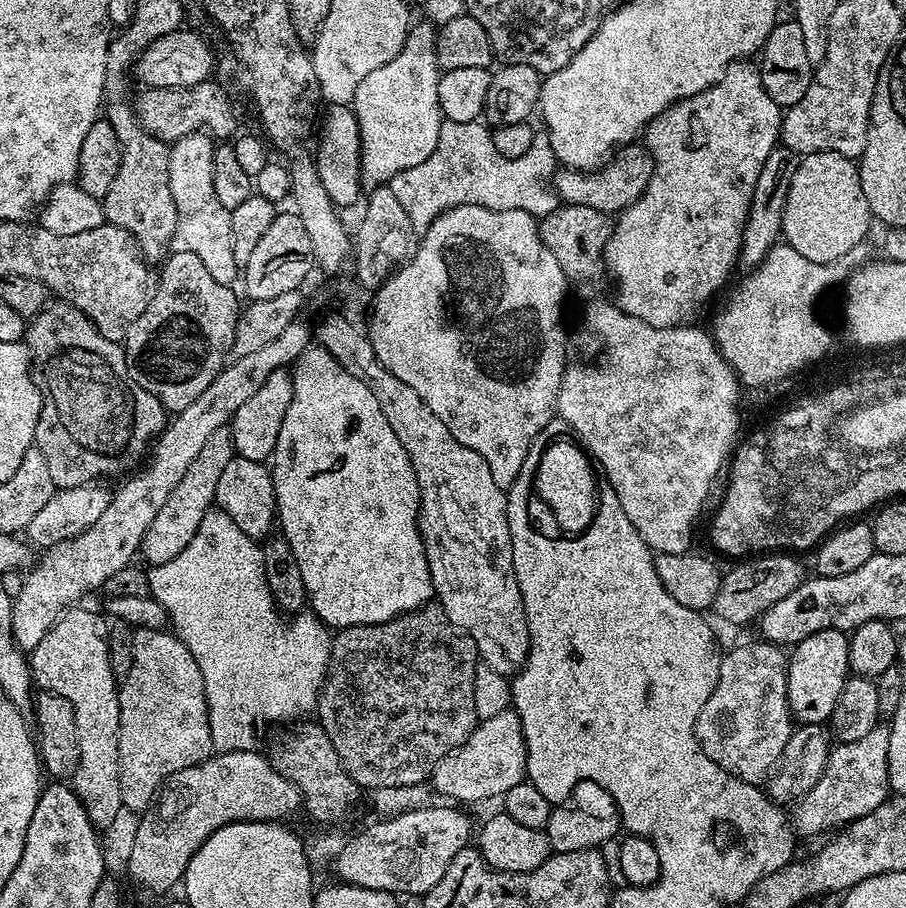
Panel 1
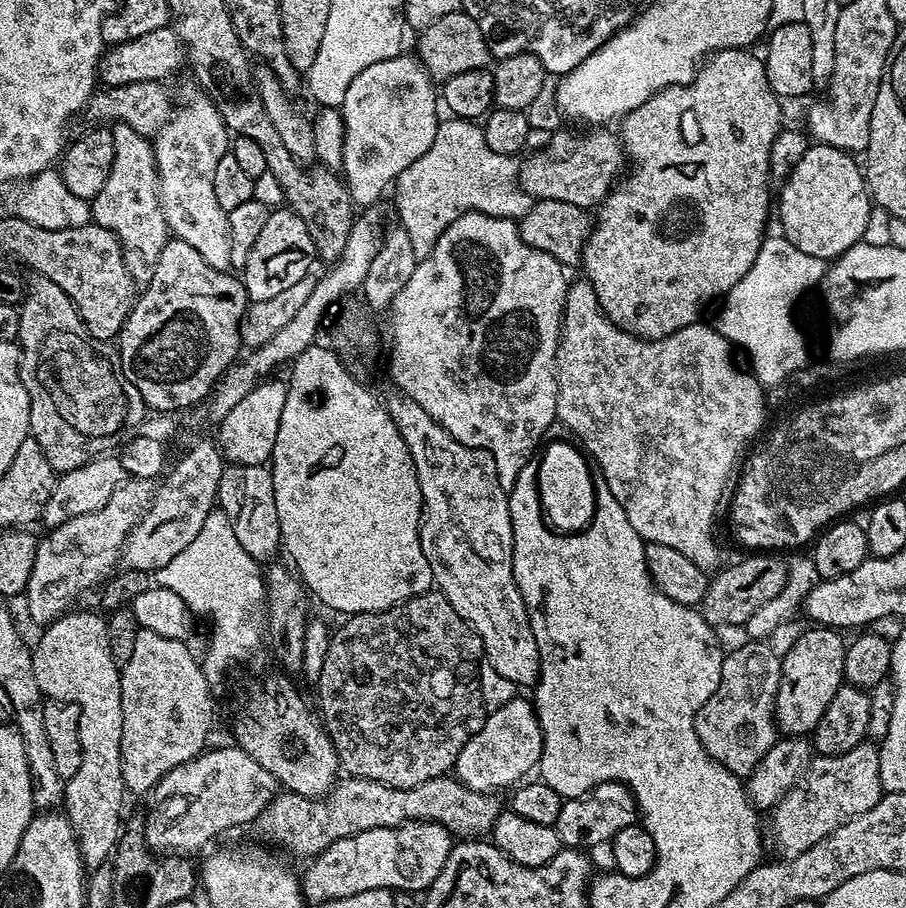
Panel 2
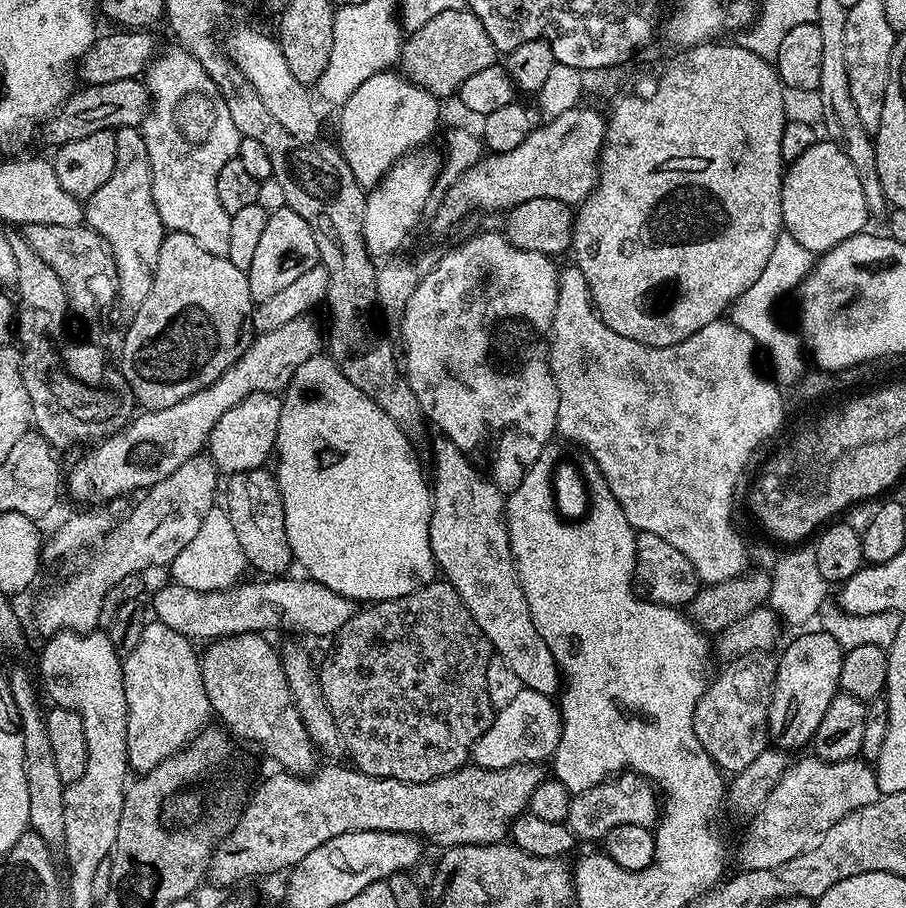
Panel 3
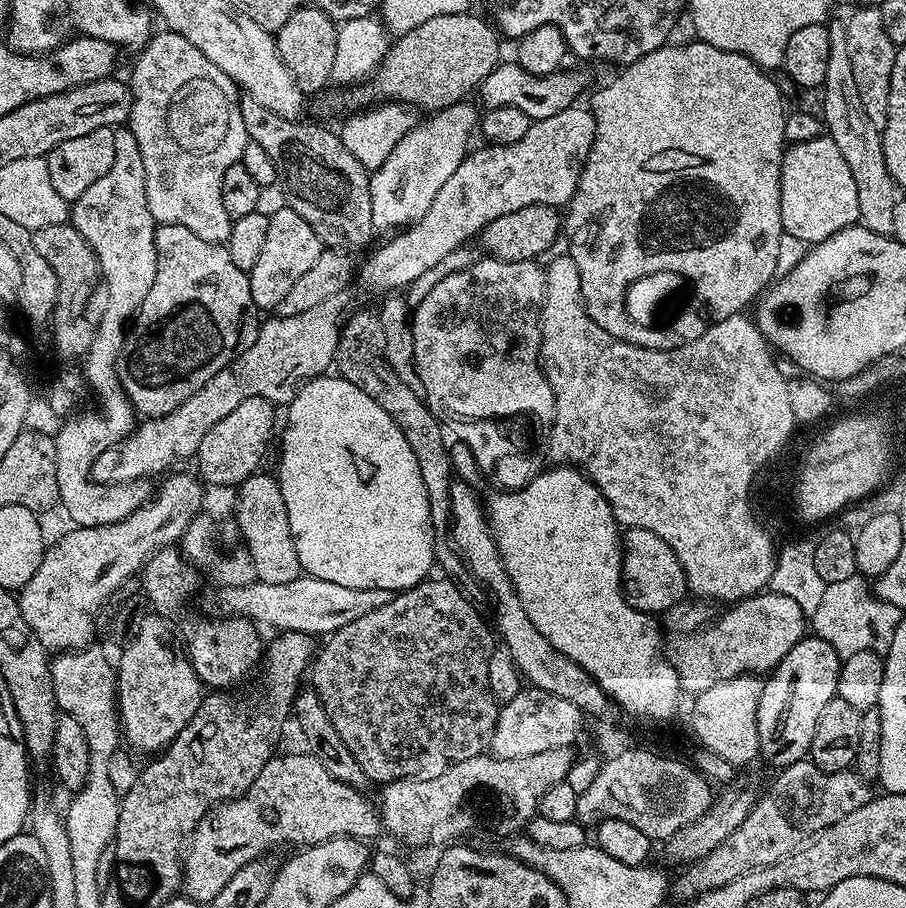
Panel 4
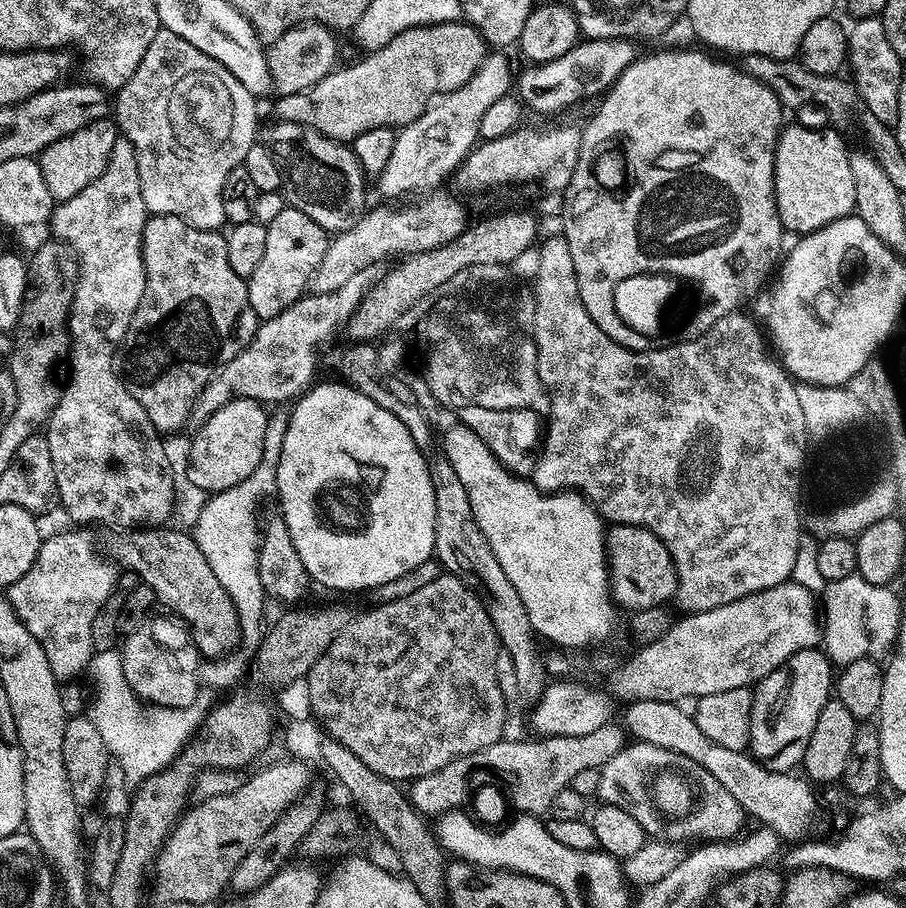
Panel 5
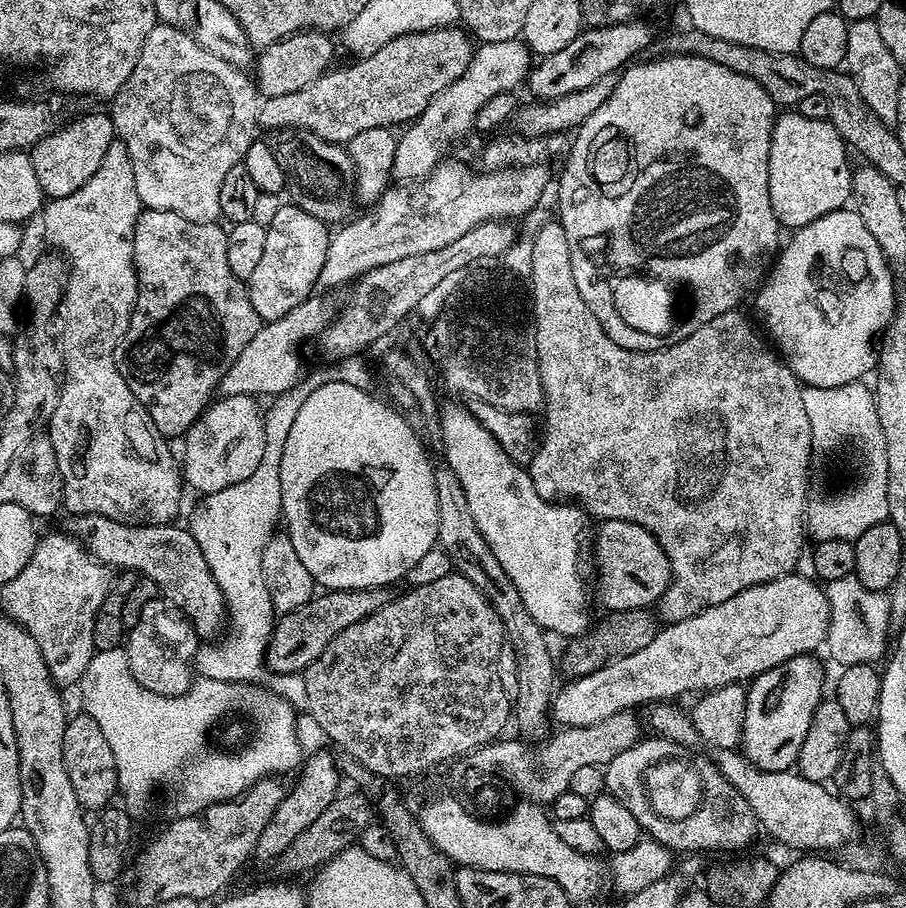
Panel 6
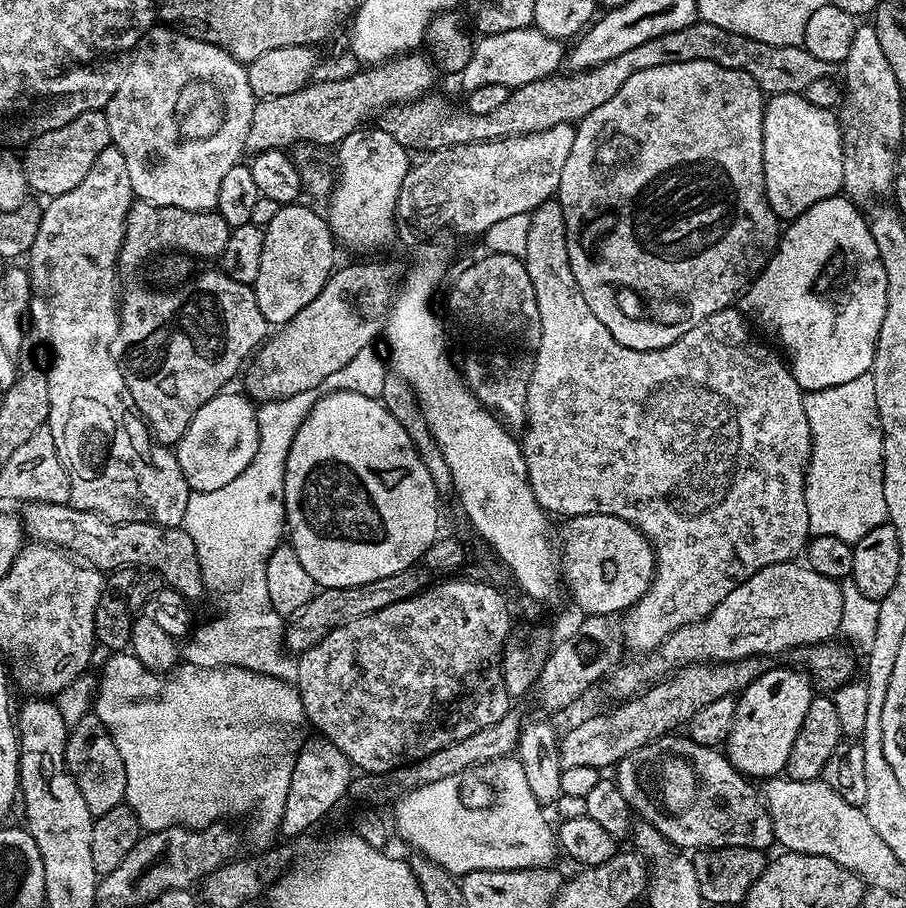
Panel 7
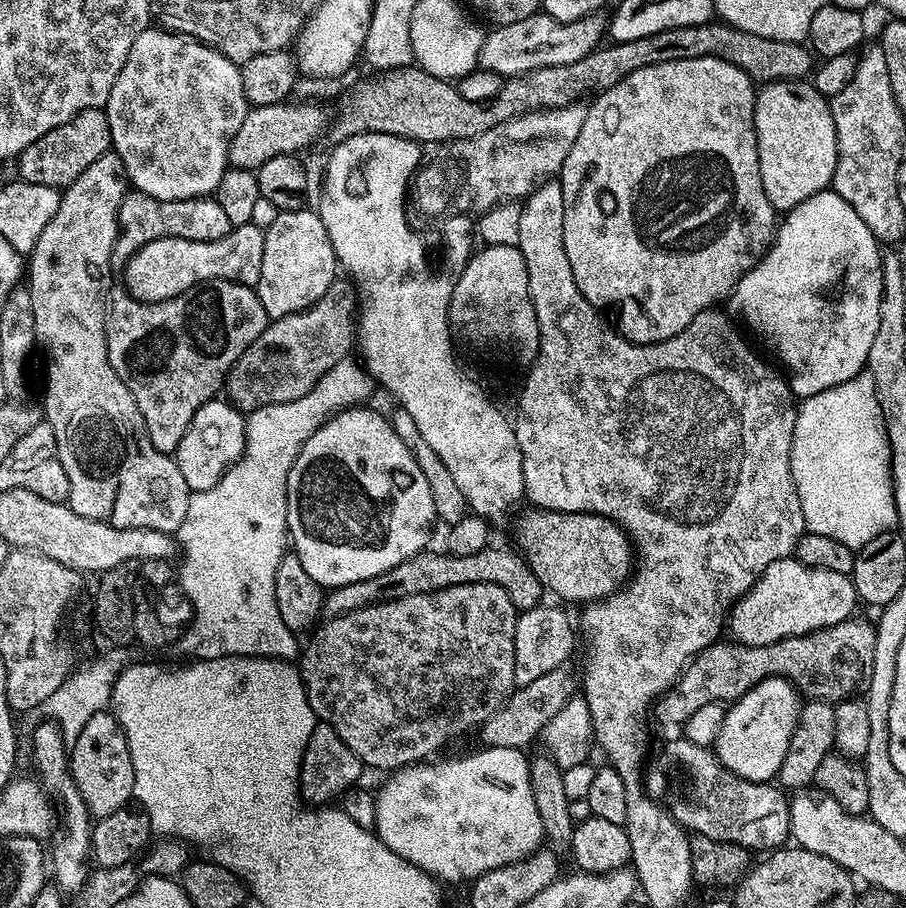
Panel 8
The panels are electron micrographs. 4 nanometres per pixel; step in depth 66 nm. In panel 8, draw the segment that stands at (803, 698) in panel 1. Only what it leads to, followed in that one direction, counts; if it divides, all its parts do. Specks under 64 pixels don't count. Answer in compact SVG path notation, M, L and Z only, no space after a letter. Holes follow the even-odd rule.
M775 676L758 682L741 700L735 701L725 711L722 730L714 745L720 765L738 778L755 784L772 782L780 775L782 758L786 758L786 746L790 746L790 734L798 722L802 697L786 678Z

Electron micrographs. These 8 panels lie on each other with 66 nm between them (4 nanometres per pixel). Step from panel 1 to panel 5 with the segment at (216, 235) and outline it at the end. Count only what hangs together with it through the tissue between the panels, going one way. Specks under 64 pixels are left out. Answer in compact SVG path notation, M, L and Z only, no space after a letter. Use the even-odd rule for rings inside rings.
M161 28L158 34L154 34L154 42L150 42L142 62L138 62L138 70L134 70L134 74L130 74L130 82L126 82L120 87L114 96L116 126L119 135L124 136L134 146L134 155L138 157L138 182L142 182L142 198L151 215L177 216L190 226L211 232L225 227L226 221L222 210L222 186L226 186L226 174L230 174L230 170L241 167L246 153L250 151L250 146L258 143L256 104L258 104L257 97L253 96L250 90L246 90L246 86L242 86L242 82L238 82L238 78L234 78L234 74L230 74L230 70L226 70L217 60L210 58L210 54L202 54L202 50L190 46L190 42L186 42L186 38L178 38L178 34L165 28Z

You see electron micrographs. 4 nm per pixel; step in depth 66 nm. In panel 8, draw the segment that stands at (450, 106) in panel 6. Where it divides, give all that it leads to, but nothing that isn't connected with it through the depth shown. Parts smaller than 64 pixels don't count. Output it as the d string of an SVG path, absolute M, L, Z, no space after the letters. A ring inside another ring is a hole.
M537 14L522 18L522 22L510 22L493 27L482 42L479 67L505 78L523 76L546 66L566 66L586 58L586 54L601 47L606 36L606 20L600 14L584 16L574 22L559 24L554 18Z

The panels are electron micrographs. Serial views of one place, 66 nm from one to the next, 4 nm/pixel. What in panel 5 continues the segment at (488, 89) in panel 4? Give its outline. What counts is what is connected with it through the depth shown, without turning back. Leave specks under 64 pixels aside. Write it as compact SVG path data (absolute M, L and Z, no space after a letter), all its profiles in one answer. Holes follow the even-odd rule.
M581 39L562 58L554 58L545 64L532 64L514 80L514 92L529 113L541 112L544 118L552 118L555 112L564 112L575 106L578 100L603 94L612 83L637 59L631 41Z

